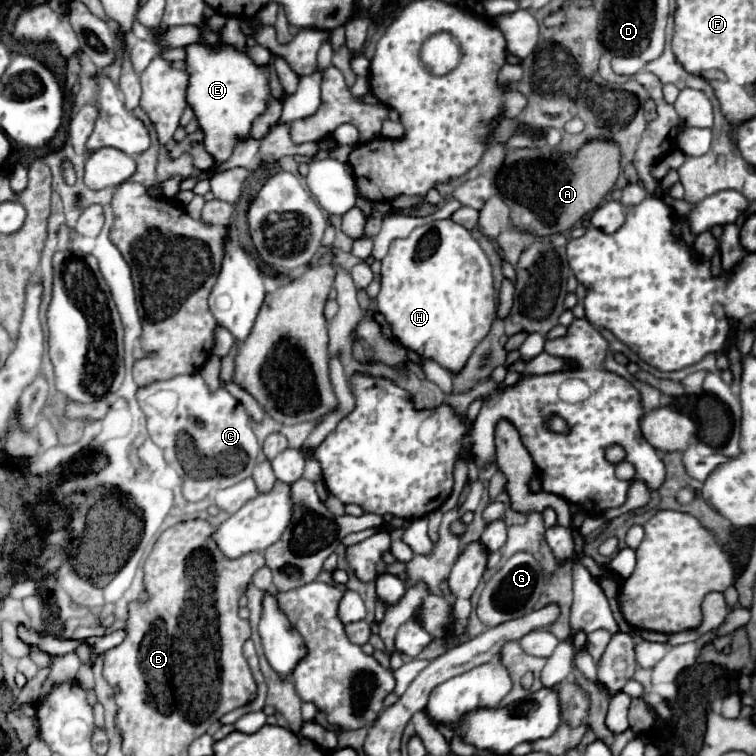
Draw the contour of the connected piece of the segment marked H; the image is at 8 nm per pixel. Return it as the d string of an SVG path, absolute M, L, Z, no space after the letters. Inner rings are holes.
M434 220L418 226L408 238L394 240L388 254L382 258L382 288L376 296L378 312L384 316L392 334L408 348L418 352L426 360L438 362L442 368L458 374L474 348L490 332L492 320L496 318L494 300L494 278L492 266L480 244L472 238L470 230L456 224L454 220Z

